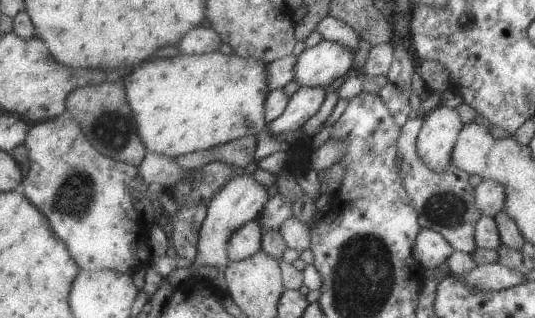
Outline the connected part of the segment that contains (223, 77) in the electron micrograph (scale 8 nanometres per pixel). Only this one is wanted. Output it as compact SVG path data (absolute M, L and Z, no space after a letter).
M220 51L157 57L133 68L123 77L123 83L140 139L146 149L154 153L177 158L195 151L209 151L241 137L255 137L268 124L264 117L264 102L269 92L268 78L265 65L256 58L243 58L234 52L226 55Z

